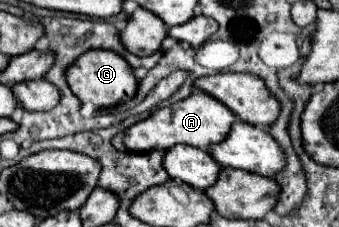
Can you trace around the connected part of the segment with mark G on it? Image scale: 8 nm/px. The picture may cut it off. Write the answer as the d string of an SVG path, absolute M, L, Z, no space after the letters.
M88 50L88 52L84 52L66 70L66 82L80 102L92 102L98 110L112 108L120 102L130 100L138 88L138 80L134 78L128 62L110 50Z

